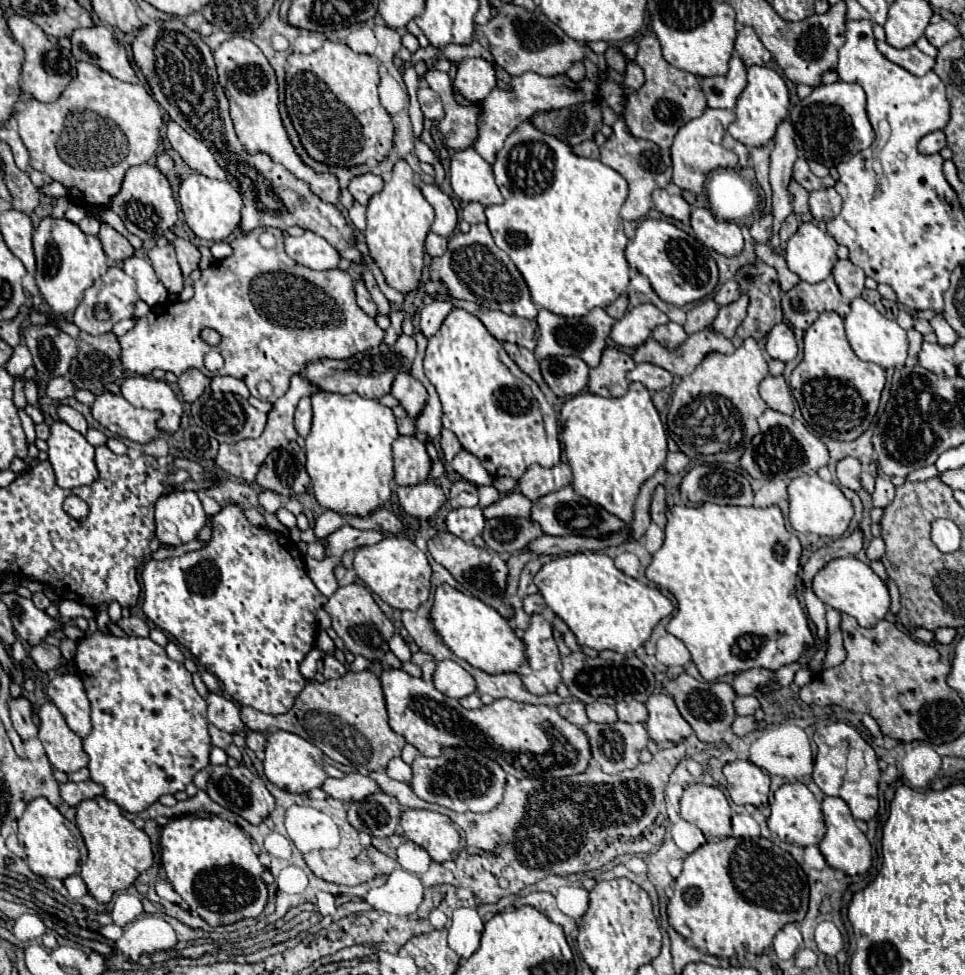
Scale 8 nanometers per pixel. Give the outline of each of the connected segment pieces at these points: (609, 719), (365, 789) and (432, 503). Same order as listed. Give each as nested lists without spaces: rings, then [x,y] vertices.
[[[591,703],[591,705],[587,705],[587,715],[595,723],[615,723],[617,721],[615,709],[605,705],[605,703]]]
[[[349,773],[343,779],[327,779],[323,783],[323,789],[329,793],[329,797],[341,801],[341,803],[351,803],[351,801],[361,801],[373,793],[379,793],[379,785],[369,777],[361,773]]]
[[[433,481],[419,483],[413,487],[399,487],[397,497],[399,497],[401,509],[417,519],[433,517],[447,499],[441,487]]]

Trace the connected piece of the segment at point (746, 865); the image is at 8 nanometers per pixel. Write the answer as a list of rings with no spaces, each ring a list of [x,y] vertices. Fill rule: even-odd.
[[[727,837],[719,841],[709,841],[697,851],[693,851],[685,863],[681,875],[675,879],[673,899],[667,903],[669,925],[691,941],[697,949],[707,949],[711,955],[735,957],[745,953],[761,953],[773,945],[775,933],[787,923],[799,923],[807,913],[809,885],[807,877],[797,865],[797,861],[771,843],[769,839],[737,839]]]

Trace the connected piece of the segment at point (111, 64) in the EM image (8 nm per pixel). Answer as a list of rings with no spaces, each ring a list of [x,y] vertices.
[[[95,25],[91,29],[77,29],[71,35],[71,45],[77,61],[93,63],[121,81],[137,83],[137,75],[127,59],[127,51],[115,39],[109,27]]]

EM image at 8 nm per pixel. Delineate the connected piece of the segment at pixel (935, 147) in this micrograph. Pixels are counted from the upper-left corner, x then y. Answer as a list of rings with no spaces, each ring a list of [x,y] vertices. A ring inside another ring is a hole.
[[[933,131],[919,141],[919,153],[923,153],[923,155],[939,153],[943,147],[945,147],[945,133],[943,131]]]

